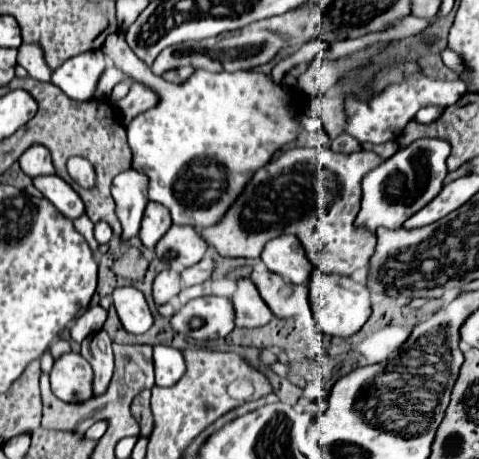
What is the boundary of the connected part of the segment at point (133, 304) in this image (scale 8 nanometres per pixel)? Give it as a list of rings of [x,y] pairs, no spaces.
[[[122,286],[112,292],[114,308],[120,316],[122,326],[132,334],[144,334],[152,326],[152,314],[140,290],[134,286]]]

